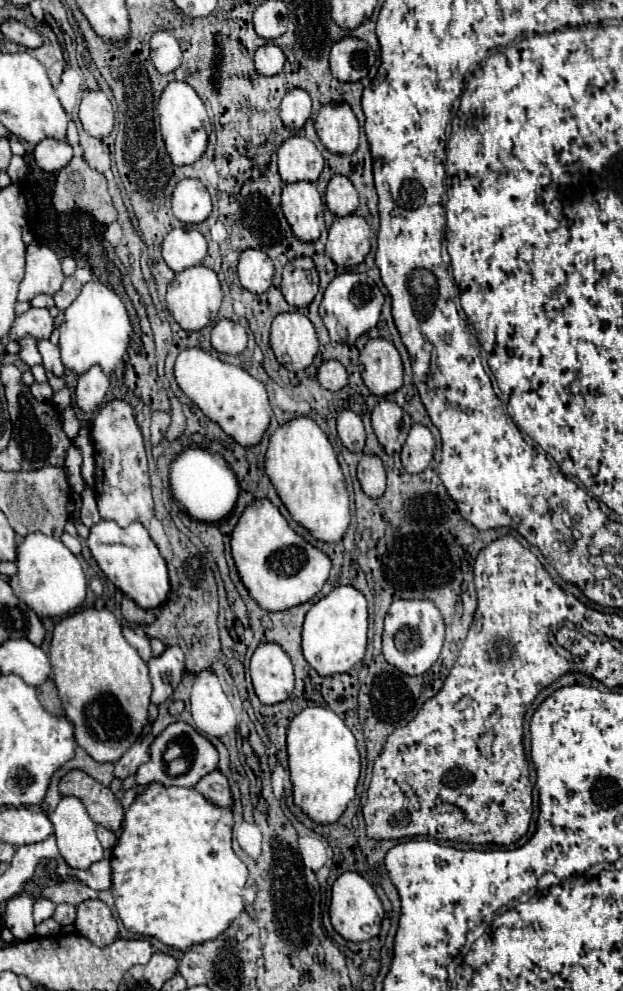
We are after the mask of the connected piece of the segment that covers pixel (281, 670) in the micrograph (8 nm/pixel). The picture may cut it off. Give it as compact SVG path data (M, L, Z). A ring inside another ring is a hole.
M261 644L251 656L251 680L261 704L285 702L293 692L293 664L277 644Z

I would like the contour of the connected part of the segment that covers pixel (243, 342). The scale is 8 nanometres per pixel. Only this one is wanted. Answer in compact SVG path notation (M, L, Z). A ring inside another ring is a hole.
M219 320L211 332L211 344L221 354L241 354L247 346L247 332L233 320Z

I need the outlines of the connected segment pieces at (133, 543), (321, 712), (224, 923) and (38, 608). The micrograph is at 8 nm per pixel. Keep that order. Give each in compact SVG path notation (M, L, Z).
M101 520L99 524L91 526L91 534L87 538L89 548L99 564L99 568L105 572L105 576L121 590L125 592L137 606L145 610L159 608L171 590L169 584L169 572L163 556L159 554L157 546L147 538L141 538L141 534L131 534L133 526L121 528L113 520Z
M321 706L301 710L287 732L289 774L293 782L293 802L317 824L337 822L347 804L355 798L361 772L357 740L343 720Z
M151 784L125 812L123 828L111 854L113 898L123 926L135 934L157 938L177 952L223 934L229 924L243 912L243 888L247 866L231 848L233 814L229 808L213 806L195 788L165 788Z
M41 532L27 534L23 542L17 546L15 564L17 574L9 578L9 586L13 588L15 596L19 596L19 600L31 606L41 618L63 616L71 610L77 610L83 604L87 592L87 578L79 560L67 546L63 546L61 540L55 540Z

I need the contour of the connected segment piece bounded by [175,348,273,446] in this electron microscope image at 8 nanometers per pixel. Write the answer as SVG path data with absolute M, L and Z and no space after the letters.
M189 348L177 356L175 378L183 394L191 398L209 420L217 422L223 428L223 432L227 432L237 444L255 446L261 442L273 412L265 386L259 380L255 380L249 372L245 372L239 366L221 362L209 352Z

